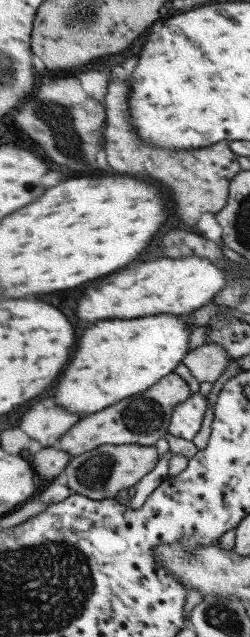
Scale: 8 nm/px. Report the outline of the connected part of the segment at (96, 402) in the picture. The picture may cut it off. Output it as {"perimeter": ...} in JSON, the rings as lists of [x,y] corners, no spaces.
{"perimeter":[[[169,313],[95,323],[91,331],[87,329],[79,337],[75,363],[71,353],[67,367],[55,385],[55,405],[83,418],[150,389],[162,377],[175,371],[177,364],[183,362],[185,354],[189,354],[188,342],[192,330],[188,316]]]}

